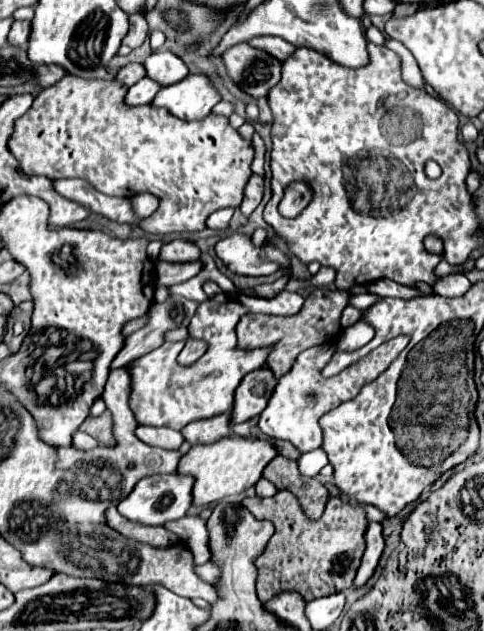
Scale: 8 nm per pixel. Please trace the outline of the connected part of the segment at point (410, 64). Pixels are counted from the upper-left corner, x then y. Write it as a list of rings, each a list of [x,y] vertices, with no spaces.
[[[394,41],[392,45],[392,51],[396,51],[402,59],[402,77],[408,85],[414,85],[414,87],[424,87],[424,81],[422,81],[422,75],[418,73],[418,65],[416,61],[412,59],[412,53],[398,41]]]

